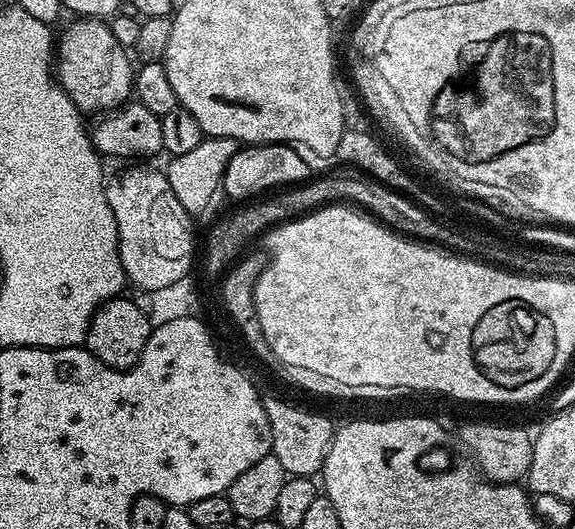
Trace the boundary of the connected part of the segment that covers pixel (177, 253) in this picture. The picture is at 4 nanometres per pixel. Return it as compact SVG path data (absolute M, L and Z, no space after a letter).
M132 165L105 182L106 199L119 230L119 257L125 278L145 293L163 289L186 277L194 255L194 221L174 196L163 170Z

